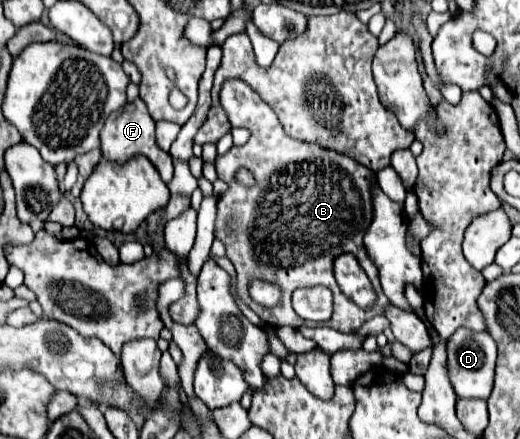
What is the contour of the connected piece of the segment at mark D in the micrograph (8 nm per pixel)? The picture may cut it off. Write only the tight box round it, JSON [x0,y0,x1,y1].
[448,330,498,398]

